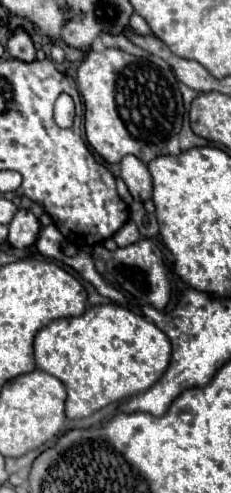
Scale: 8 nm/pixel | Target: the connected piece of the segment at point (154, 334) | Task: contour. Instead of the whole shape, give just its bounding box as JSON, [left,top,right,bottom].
[34,304,170,410]

